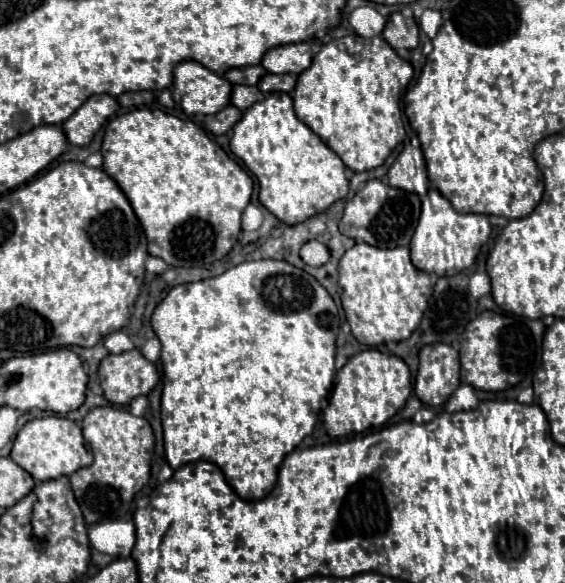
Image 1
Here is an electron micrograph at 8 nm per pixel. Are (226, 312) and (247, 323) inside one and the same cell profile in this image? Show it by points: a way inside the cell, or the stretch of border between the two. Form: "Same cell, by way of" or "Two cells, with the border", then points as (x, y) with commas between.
Same cell, by way of (247, 320)

